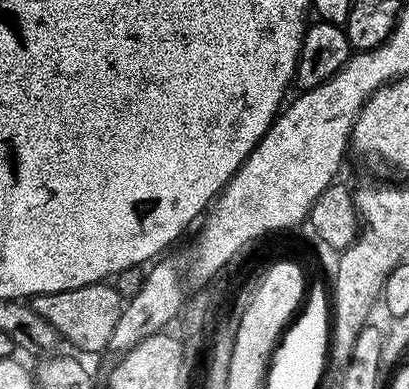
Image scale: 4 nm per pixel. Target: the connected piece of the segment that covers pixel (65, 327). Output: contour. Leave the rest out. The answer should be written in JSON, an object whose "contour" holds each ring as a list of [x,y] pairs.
{"contour":[[[100,282],[89,286],[77,286],[73,290],[46,292],[40,296],[30,297],[29,303],[33,311],[41,314],[53,330],[59,332],[64,341],[67,340],[75,348],[83,352],[106,353],[110,346],[113,330],[117,320],[121,318],[125,299],[118,293],[114,283]]]}

